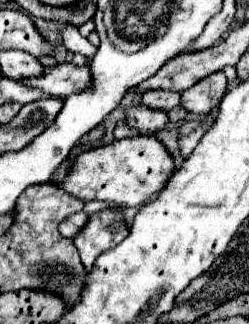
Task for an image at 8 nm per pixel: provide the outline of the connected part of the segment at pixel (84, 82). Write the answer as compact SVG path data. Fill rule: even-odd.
M61 63L57 67L47 67L45 75L31 79L29 85L41 87L45 93L59 97L59 95L73 95L89 91L93 85L93 77L89 71L89 65L77 67L73 63Z

